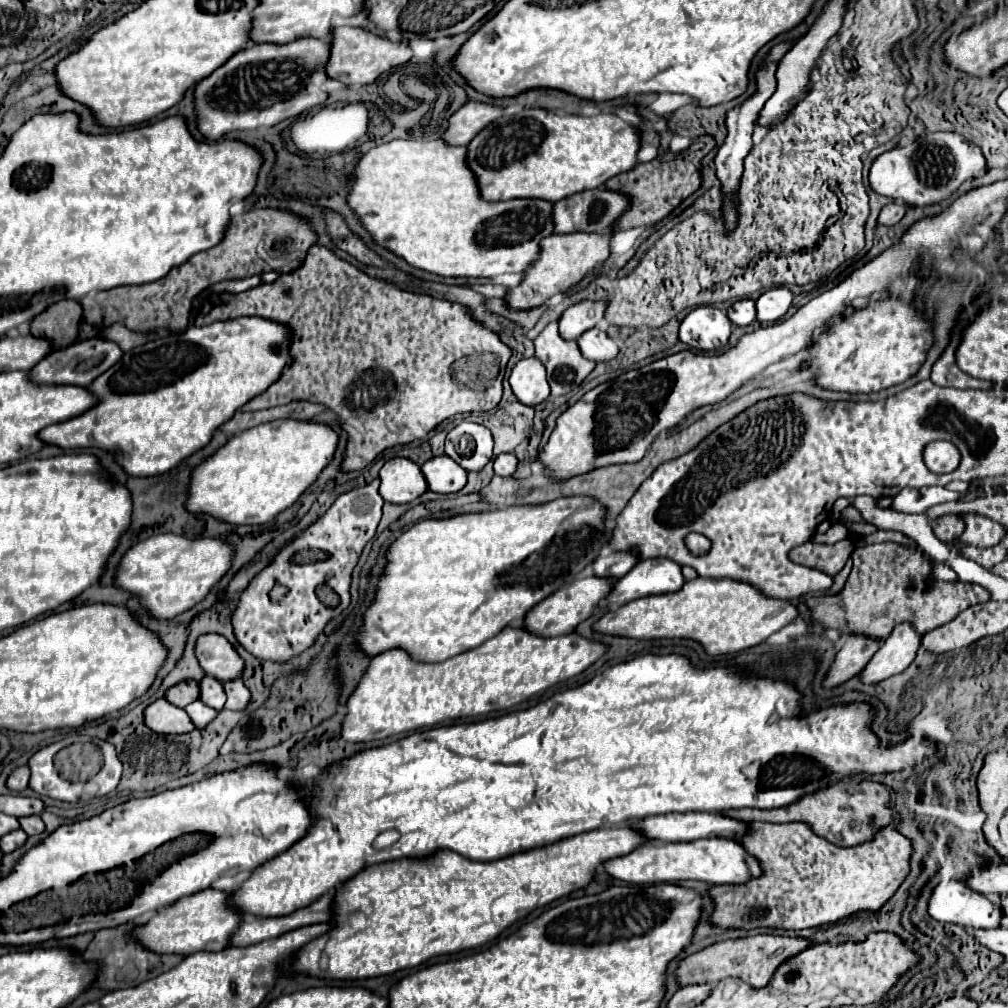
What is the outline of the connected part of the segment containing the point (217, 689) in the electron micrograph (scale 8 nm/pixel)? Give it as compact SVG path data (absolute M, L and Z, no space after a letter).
M205 676L199 682L199 700L215 710L221 710L225 706L225 690L223 684L217 678Z

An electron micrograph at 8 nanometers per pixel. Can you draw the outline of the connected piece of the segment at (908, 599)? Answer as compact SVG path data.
M893 542L859 546L853 550L851 560L851 574L839 594L823 594L807 600L811 622L823 630L837 630L839 634L845 630L867 638L885 640L897 624L909 622L917 634L927 634L929 630L951 622L965 608L989 600L989 592L975 584L963 584L963 588L959 588L959 582L935 582L925 592L911 590L911 582L925 580L931 566L917 550L903 548Z

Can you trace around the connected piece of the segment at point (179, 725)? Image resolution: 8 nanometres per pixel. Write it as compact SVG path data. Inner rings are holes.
M155 700L145 708L143 716L145 724L159 734L183 734L195 728L187 714L181 708L171 706L167 700Z

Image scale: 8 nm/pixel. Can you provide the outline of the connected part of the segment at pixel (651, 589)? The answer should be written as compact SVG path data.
M667 558L641 560L613 584L605 600L605 606L615 608L637 598L671 594L677 592L683 586L683 582L685 580L681 574L681 566L677 562Z

